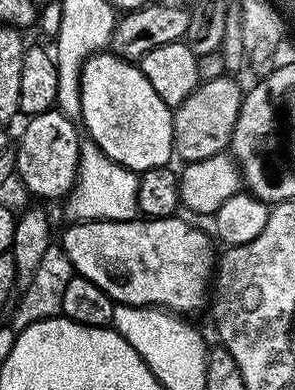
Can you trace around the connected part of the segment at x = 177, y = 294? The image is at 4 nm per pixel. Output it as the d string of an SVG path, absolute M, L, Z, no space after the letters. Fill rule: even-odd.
M181 216L135 219L133 221L83 221L70 223L62 233L62 253L70 260L73 272L92 279L119 305L145 305L179 315L191 315L208 301L208 286L216 268L216 252L210 246L209 232L201 233L194 225L181 221Z

